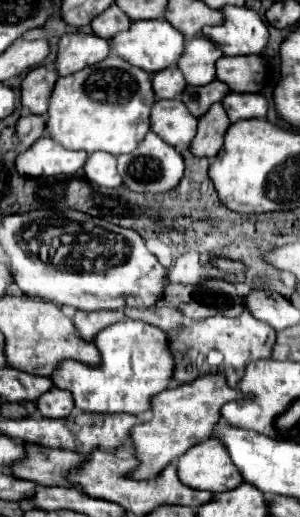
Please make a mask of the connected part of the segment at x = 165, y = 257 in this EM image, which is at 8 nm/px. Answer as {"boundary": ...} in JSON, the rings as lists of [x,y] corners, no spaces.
{"boundary":[[[159,237],[149,239],[145,244],[148,250],[151,250],[159,262],[165,266],[166,273],[168,274],[170,271],[168,269],[171,268],[173,263],[170,248]]]}

